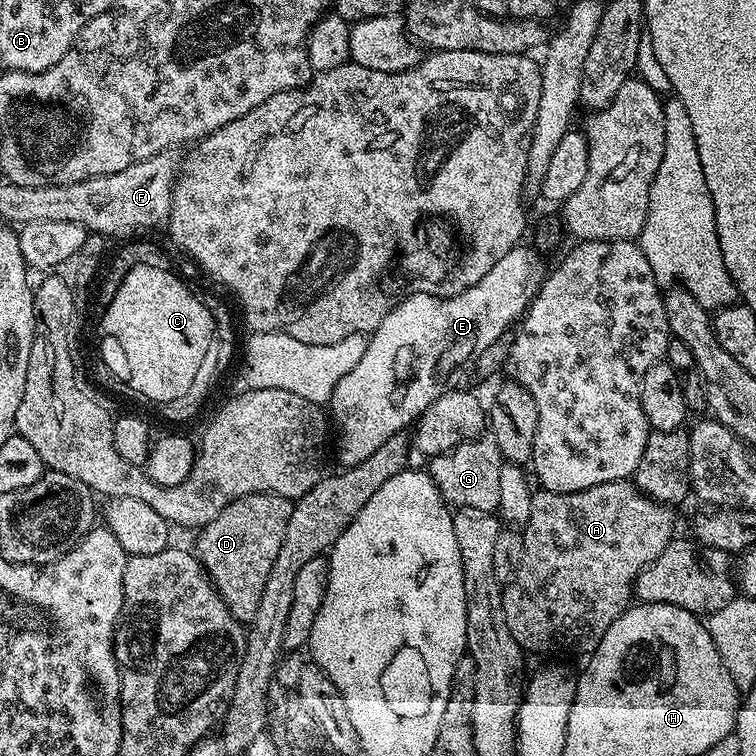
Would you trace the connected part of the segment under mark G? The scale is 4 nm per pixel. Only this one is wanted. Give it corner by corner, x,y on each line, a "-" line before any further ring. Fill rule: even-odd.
481,434
475,440
462,442
427,461
426,471
438,486
444,503
453,509
473,508
483,512
499,509
498,489
505,459
500,455
496,439
491,434

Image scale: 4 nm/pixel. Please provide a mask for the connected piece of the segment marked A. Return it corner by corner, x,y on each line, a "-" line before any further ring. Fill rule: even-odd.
631,479
602,482
598,486
590,486
586,490
577,492
546,492
533,491
530,502
530,518
522,529
524,537
524,559
516,568
516,577
502,588
502,610
506,614
506,626
510,634
520,644
521,649
533,648
536,652
585,652
591,654
596,651
598,642
606,630
610,630
612,623
629,607
634,596
634,581
642,569
648,568
662,550
666,550
668,543
674,539
672,527
676,520
672,517
673,509
666,504
659,504
644,495

